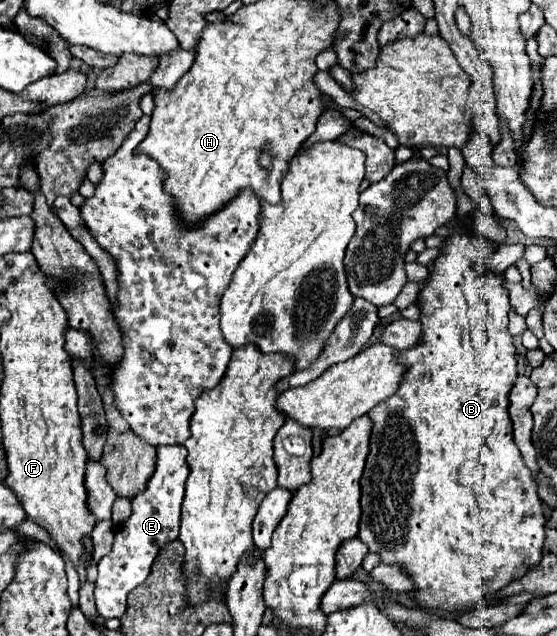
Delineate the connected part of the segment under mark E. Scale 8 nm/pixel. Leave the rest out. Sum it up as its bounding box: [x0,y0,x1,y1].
[94,445,188,617]

